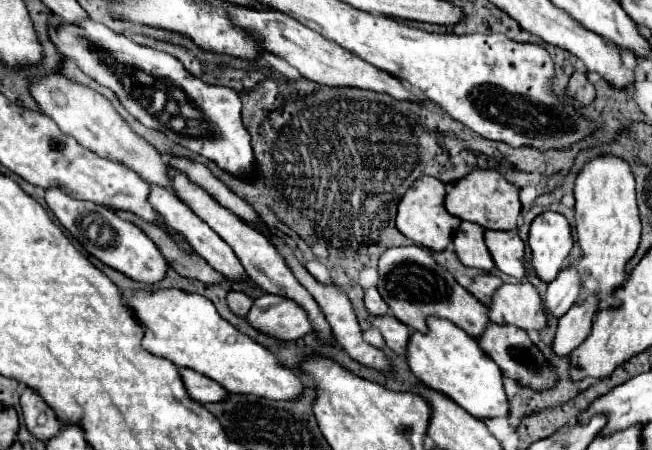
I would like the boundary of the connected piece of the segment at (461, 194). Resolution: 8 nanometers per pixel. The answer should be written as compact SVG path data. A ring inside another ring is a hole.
M474 170L460 178L450 192L446 194L446 210L460 220L468 220L474 224L480 224L488 230L514 230L520 214L520 200L518 200L518 188L504 180L496 170Z

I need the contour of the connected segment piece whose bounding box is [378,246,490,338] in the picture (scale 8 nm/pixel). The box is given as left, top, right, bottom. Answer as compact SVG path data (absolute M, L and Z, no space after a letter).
M420 246L388 248L378 260L378 292L390 306L394 318L414 330L426 330L424 318L428 314L450 320L460 326L466 334L478 338L484 326L490 322L486 306L480 304L466 288L462 288L448 270L434 272L434 258Z

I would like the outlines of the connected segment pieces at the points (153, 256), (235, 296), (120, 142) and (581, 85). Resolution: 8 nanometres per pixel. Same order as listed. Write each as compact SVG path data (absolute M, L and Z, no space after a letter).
M46 190L46 204L60 220L60 224L84 246L84 250L96 256L106 266L142 284L156 284L166 276L168 262L164 260L158 246L136 224L126 222L112 210L104 210L102 206L96 206L92 202L76 202L64 196L62 190Z
M230 292L226 296L226 302L228 302L228 308L232 314L244 318L252 306L252 298L248 298L244 292Z
M56 74L56 76L46 76L46 78L38 80L36 84L32 84L32 96L38 102L40 110L46 116L50 116L64 134L76 138L78 144L82 144L88 150L94 150L98 156L124 164L126 168L130 168L138 176L142 176L148 184L156 184L156 186L166 188L168 192L176 194L176 190L172 188L172 182L168 178L168 166L162 160L162 154L154 146L150 146L144 138L140 138L120 118L120 114L112 108L112 104L102 94L68 80L64 74Z
M576 70L570 78L570 84L568 84L568 94L572 94L578 102L582 102L584 106L588 106L594 98L596 98L596 90L594 90L594 84L588 80L586 72L580 72Z

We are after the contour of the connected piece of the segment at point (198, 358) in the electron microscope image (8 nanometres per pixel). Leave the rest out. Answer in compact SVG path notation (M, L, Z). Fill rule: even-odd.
M174 288L158 292L138 290L130 298L126 298L126 304L132 308L132 312L146 328L144 348L150 350L154 356L166 358L180 368L190 368L180 370L180 376L186 384L188 394L196 402L224 402L224 398L228 398L228 392L252 394L258 398L284 402L302 396L302 380L290 368L286 368L270 350L266 350L262 344L258 344L250 336L242 334L236 326L220 318L220 314L208 298ZM194 370L208 378L196 374Z

